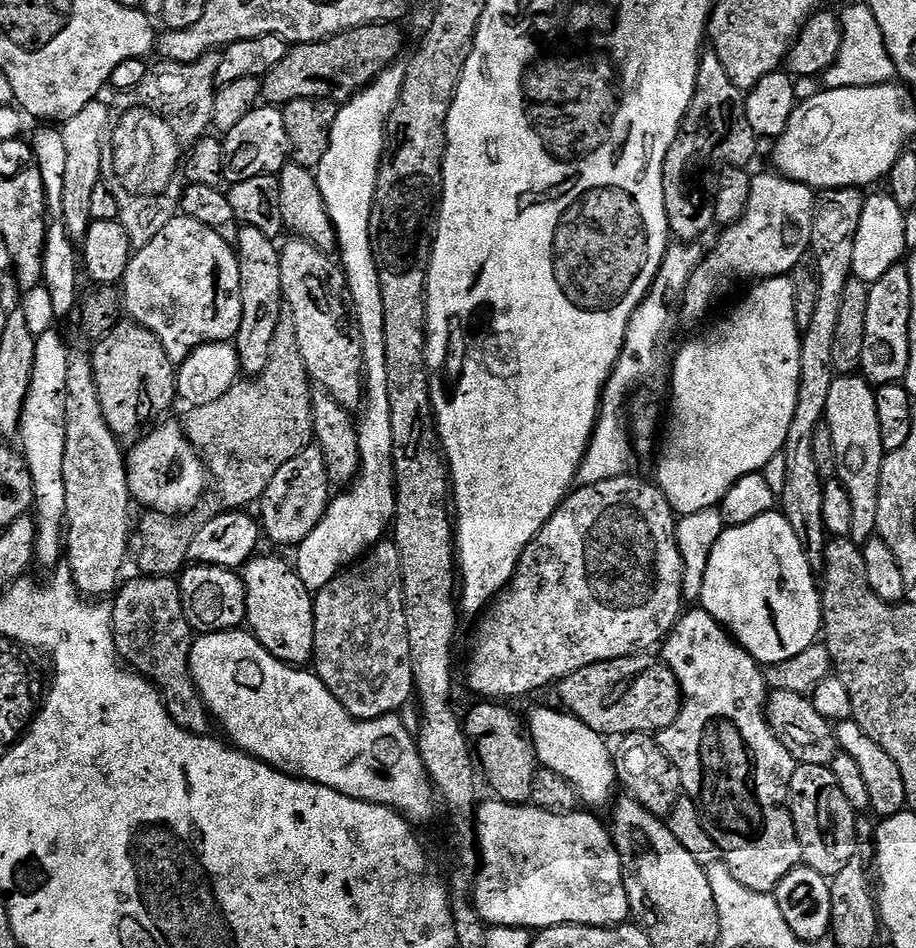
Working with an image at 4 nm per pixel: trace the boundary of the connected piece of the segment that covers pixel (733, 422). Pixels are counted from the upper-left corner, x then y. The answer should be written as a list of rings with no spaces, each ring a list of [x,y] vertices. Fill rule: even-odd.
[[[787,275],[772,276],[749,288],[752,289],[748,296],[741,298],[740,305],[729,316],[694,337],[677,356],[675,353],[670,364],[676,424],[668,428],[654,480],[677,517],[717,507],[738,478],[760,472],[775,455],[784,451],[794,406],[798,406],[802,370],[802,329],[795,318],[795,286],[792,276]]]

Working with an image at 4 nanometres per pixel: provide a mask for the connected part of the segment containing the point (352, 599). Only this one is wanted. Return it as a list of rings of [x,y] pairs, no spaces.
[[[380,541],[353,567],[345,569],[314,596],[315,646],[313,669],[319,680],[355,720],[399,713],[413,699],[413,663],[402,594],[401,559],[395,541]]]

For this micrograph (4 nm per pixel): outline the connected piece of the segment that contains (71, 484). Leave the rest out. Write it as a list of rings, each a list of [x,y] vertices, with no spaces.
[[[87,351],[71,353],[66,394],[66,454],[63,463],[66,567],[72,572],[72,583],[85,597],[108,598],[117,591],[122,580],[120,571],[128,556],[128,535],[134,532],[134,501],[128,489],[126,452],[102,414],[92,357]]]

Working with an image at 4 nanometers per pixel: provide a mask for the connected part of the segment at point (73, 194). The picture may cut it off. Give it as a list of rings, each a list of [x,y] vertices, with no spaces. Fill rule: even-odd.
[[[97,98],[87,104],[87,106],[74,118],[63,121],[62,131],[66,142],[66,176],[65,186],[62,193],[62,210],[59,219],[63,221],[65,229],[72,240],[83,241],[88,233],[89,226],[93,219],[90,214],[90,202],[94,198],[94,186],[102,182],[100,167],[102,166],[102,146],[108,135],[108,117],[110,108],[107,103],[103,104],[103,99]]]

